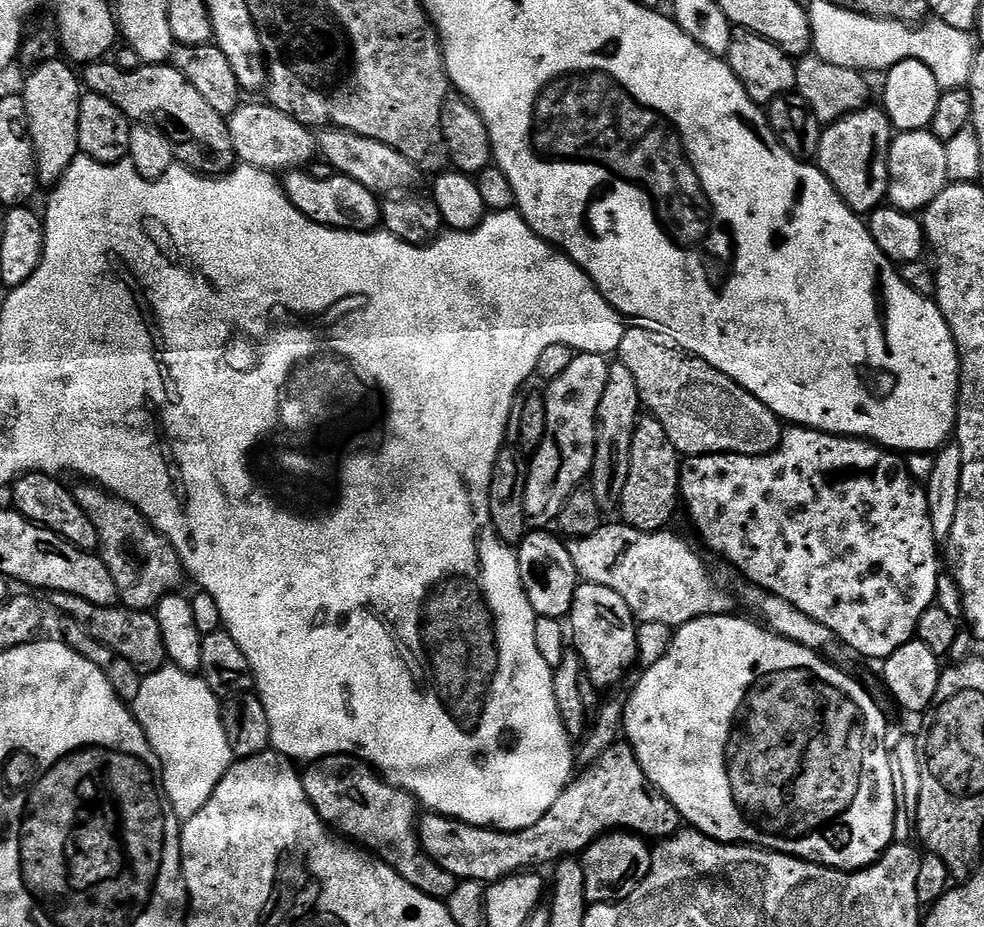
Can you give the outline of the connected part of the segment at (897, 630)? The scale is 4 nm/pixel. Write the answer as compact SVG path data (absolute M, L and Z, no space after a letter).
M788 426L783 429L780 447L765 456L713 454L687 457L680 466L680 498L683 507L688 507L688 516L697 534L704 539L705 546L717 552L722 559L729 560L748 579L749 585L790 602L790 606L802 610L802 614L814 618L814 622L822 622L822 626L826 626L826 630L830 630L841 645L849 644L854 651L883 662L890 654L894 654L894 650L916 636L916 627L922 614L926 614L926 610L935 605L938 582L942 575L942 556L936 553L938 541L930 522L928 493L925 485L921 481L919 484L900 460L903 459L899 455L871 440L835 436L833 432L819 432L816 428Z

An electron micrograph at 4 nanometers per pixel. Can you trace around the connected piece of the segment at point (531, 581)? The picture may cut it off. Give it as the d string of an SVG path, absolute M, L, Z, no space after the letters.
M532 530L518 545L516 557L522 574L522 586L526 590L526 598L530 598L530 606L537 617L545 616L551 620L563 621L572 611L578 583L574 560L570 558L567 545L559 535L551 536L548 530Z

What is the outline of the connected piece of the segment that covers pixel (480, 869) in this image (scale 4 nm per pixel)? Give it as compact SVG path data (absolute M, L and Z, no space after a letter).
M617 742L581 772L562 790L558 802L534 826L521 832L479 828L455 816L421 815L416 833L422 850L457 881L487 886L536 870L539 864L552 866L565 858L579 857L608 832L635 832L659 842L681 831L680 812L648 781L631 744Z

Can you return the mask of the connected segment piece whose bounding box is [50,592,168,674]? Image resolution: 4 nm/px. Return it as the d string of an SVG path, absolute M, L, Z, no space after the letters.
M65 592L51 593L50 600L58 611L65 612L63 615L67 619L82 626L82 630L86 630L90 638L102 642L102 646L114 650L114 654L126 658L126 662L133 664L142 674L165 667L168 660L166 646L162 642L162 630L151 611L123 606L94 606L94 602L86 602L86 598L78 598Z

